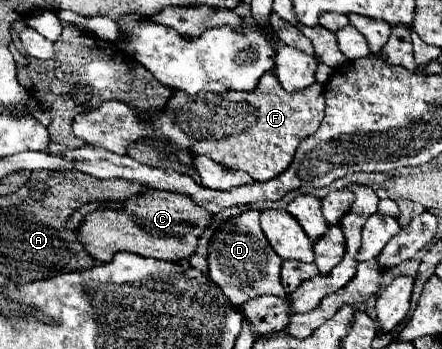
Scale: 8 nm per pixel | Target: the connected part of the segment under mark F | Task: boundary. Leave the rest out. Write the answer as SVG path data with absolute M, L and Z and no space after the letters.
M267 72L259 78L255 90L247 90L247 92L225 92L225 94L199 92L195 96L189 96L183 90L175 90L173 96L167 100L165 108L155 114L141 114L139 110L133 110L129 104L121 100L107 100L101 102L95 110L75 116L71 130L85 144L105 148L115 154L127 154L127 148L139 140L161 140L167 142L171 148L175 148L175 152L187 150L193 156L203 154L219 164L245 170L253 180L267 182L289 168L299 142L315 134L323 116L325 116L325 96L321 84L313 84L307 90L301 90L299 94L287 94L279 86L275 74Z

